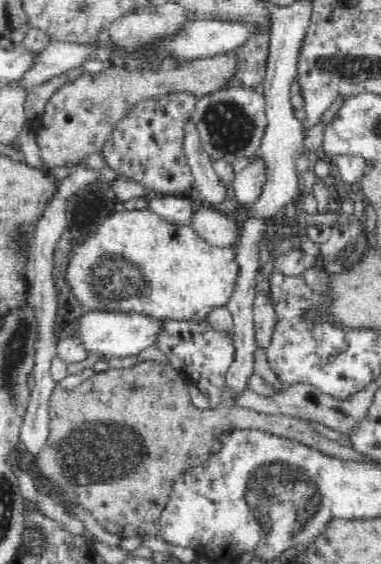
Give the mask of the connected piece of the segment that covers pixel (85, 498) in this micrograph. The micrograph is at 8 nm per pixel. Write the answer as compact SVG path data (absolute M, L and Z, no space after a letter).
M145 360L137 362L135 365L129 366L112 365L105 372L95 372L93 377L85 379L79 387L75 389L64 389L57 385L49 400L49 416L50 416L50 434L45 448L38 454L34 461L35 471L45 481L52 481L53 487L57 487L57 491L61 491L61 498L65 499L65 503L69 503L69 507L81 507L81 511L87 511L97 524L109 533L118 535L120 539L129 539L129 537L140 537L145 534L153 534L158 531L158 521L161 515L161 510L165 507L166 501L169 497L169 490L172 481L181 473L184 472L189 466L193 464L200 464L205 462L210 457L210 454L215 451L217 445L222 441L225 433L233 430L261 430L275 435L283 436L284 438L292 439L299 443L308 445L309 447L320 449L322 452L327 452L332 457L338 459L345 459L346 461L361 461L365 459L365 455L355 452L351 447L343 447L337 441L331 441L325 435L318 433L312 429L307 422L299 420L298 418L285 416L280 414L263 414L254 410L249 410L246 406L234 406L227 403L221 403L217 407L196 407L193 403L190 390L184 380L178 375L178 371L169 364L161 364L161 362L153 360Z

